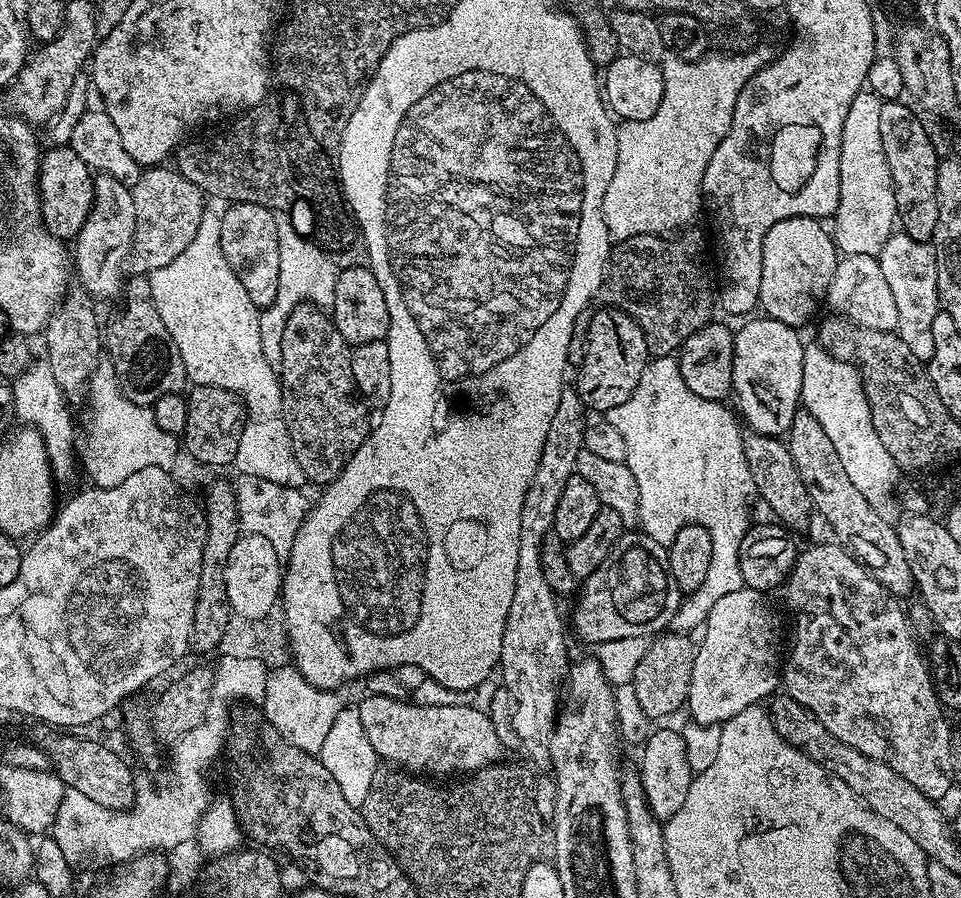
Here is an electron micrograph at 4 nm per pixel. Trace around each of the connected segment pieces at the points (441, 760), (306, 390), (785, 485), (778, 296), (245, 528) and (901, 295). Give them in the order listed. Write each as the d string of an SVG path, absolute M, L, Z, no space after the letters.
M365 695L365 700L360 704L360 728L362 731L363 739L370 742L370 746L374 746L377 757L381 761L387 762L389 765L395 766L403 771L411 772L413 774L428 774L424 772L460 772L459 774L468 774L476 771L479 768L484 768L487 765L497 763L501 759L502 754L505 755L506 749L504 743L500 740L500 732L494 726L494 722L488 717L487 711L476 708L471 708L468 704L448 704L448 702L441 702L438 706L422 706L413 703L411 699L394 700L390 697L382 697L376 695Z
M307 302L299 304L293 312L284 319L284 329L282 330L281 340L281 360L278 363L278 375L280 378L280 389L282 390L282 422L288 428L290 434L290 442L294 446L294 458L298 458L298 466L302 466L302 474L305 481L312 480L317 486L323 486L332 483L336 475L344 469L344 463L347 462L354 454L354 450L358 450L358 446L362 446L362 442L367 438L370 431L370 420L368 424L369 405L365 404L357 387L356 379L352 373L352 348L342 338L342 334L338 334L338 330L334 326L331 315L323 308L317 308L315 304Z
M751 430L743 433L746 463L753 475L754 486L759 499L762 498L772 507L777 521L789 530L804 528L808 524L808 515L813 515L814 505L802 478L798 474L798 466L794 466L794 458L790 458L790 450L783 439L775 436L763 436L761 432Z
M795 216L776 222L765 234L760 248L759 307L769 319L802 328L813 316L818 300L827 295L840 256L833 235L821 224L815 217Z
M239 475L233 483L238 506L240 529L243 533L258 532L273 545L281 560L286 560L293 549L294 538L311 508L311 499L303 489L280 486L253 475Z
M897 231L886 243L879 245L878 259L898 309L895 333L906 342L914 358L927 362L934 352L934 318L942 310L935 247L931 243L914 242L914 238Z

